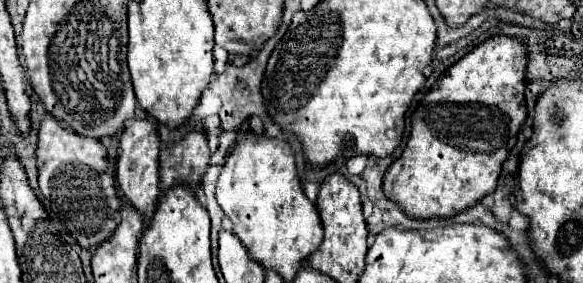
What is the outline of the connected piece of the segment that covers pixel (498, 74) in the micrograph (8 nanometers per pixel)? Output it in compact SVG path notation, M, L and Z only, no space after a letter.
M498 35L494 39L484 41L458 63L448 67L412 113L412 131L406 149L400 159L396 159L388 167L384 175L382 189L386 197L400 205L400 209L408 213L408 217L438 219L452 217L464 209L470 209L482 197L492 193L502 171L502 161L508 157L508 151L516 145L518 131L526 121L524 71L526 47L522 41L506 35Z

